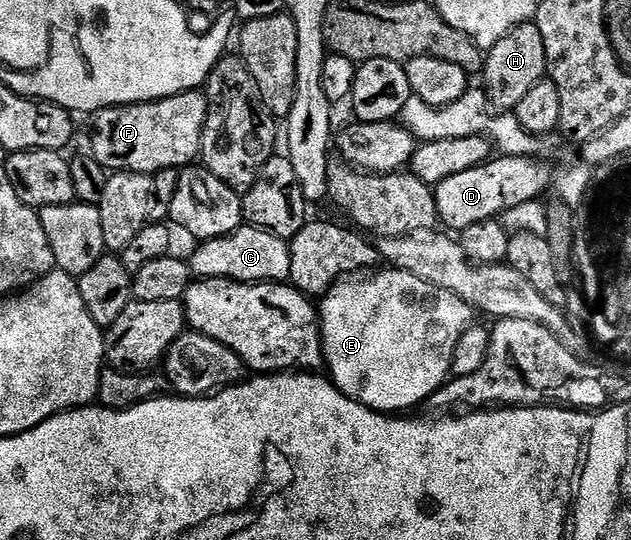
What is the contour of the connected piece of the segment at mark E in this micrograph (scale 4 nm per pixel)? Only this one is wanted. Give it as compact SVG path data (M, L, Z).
M381 268L376 272L370 273L368 276L346 277L344 280L335 283L320 299L319 317L321 319L321 346L325 349L324 365L327 367L327 370L329 366L330 372L328 371L328 373L331 375L332 382L334 382L348 398L372 410L380 410L382 412L409 412L412 411L409 410L412 406L417 406L420 402L422 402L422 404L428 403L429 398L436 390L445 385L453 369L455 344L459 344L459 336L463 336L463 332L474 321L473 314L475 315L475 310L458 291L457 295L453 290L445 290L449 288L446 288L444 285L438 284L433 280L428 282L429 280L428 277L420 274L412 274L410 270Z

